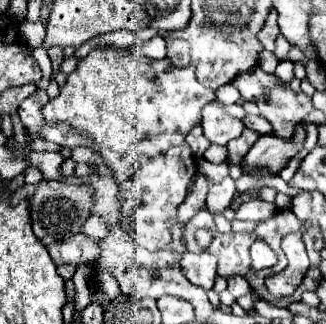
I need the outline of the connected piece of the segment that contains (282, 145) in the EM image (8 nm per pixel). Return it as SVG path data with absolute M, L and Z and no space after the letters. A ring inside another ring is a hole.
M303 125L297 127L295 137L291 141L277 139L273 135L263 135L259 141L249 149L249 153L243 159L243 171L259 171L267 169L269 173L277 175L291 157L295 157L305 143L305 129Z

